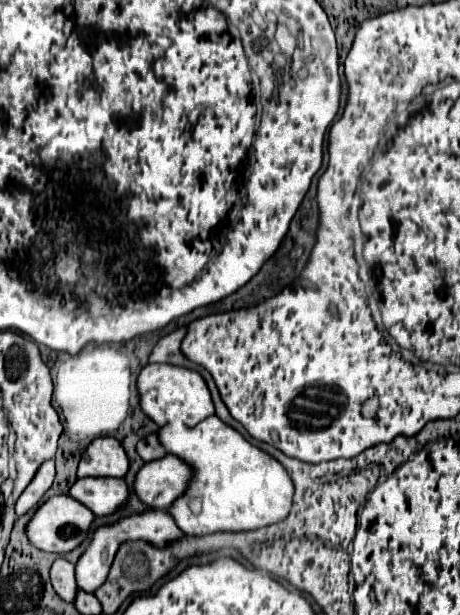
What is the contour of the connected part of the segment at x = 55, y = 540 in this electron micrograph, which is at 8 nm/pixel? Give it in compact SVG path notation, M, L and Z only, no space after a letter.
M52 496L48 502L44 502L38 512L34 514L34 518L30 520L26 534L30 536L30 540L34 540L34 546L44 550L44 552L52 552L52 554L68 554L74 548L78 548L84 540L88 540L88 530L94 522L94 512L90 512L84 504L80 504L78 500L74 500L72 496Z

